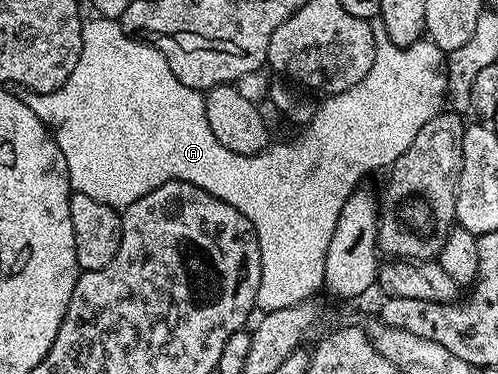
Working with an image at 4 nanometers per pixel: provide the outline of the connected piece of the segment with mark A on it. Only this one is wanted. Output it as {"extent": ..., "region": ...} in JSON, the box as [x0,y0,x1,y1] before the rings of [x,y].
{"extent":[22,18,448,313],"region":[[[376,18],[371,21],[371,29],[375,39],[373,67],[370,68],[369,74],[365,74],[365,78],[361,78],[361,82],[357,82],[357,86],[349,86],[349,90],[345,90],[341,94],[326,97],[322,101],[324,104],[316,112],[314,109],[309,123],[302,129],[304,132],[300,140],[295,140],[292,144],[272,143],[269,150],[260,152],[258,156],[233,154],[233,150],[225,150],[225,146],[221,146],[221,142],[217,142],[217,138],[213,138],[213,130],[209,130],[209,118],[205,114],[205,96],[202,91],[181,83],[173,74],[173,70],[169,70],[169,62],[165,62],[161,53],[151,44],[144,44],[141,40],[126,36],[118,20],[94,19],[88,19],[84,23],[81,34],[81,58],[77,58],[77,66],[73,66],[73,74],[69,74],[67,81],[56,92],[24,91],[22,93],[23,100],[29,106],[29,110],[33,110],[33,114],[37,114],[37,118],[41,118],[43,125],[55,137],[57,146],[61,146],[61,154],[65,154],[72,189],[75,192],[86,194],[97,202],[105,202],[110,208],[122,210],[133,202],[137,202],[137,198],[145,198],[145,194],[157,190],[157,186],[170,180],[180,180],[181,182],[189,182],[193,186],[213,194],[213,198],[233,206],[241,215],[249,218],[249,222],[257,234],[257,242],[261,250],[261,286],[257,286],[255,306],[260,313],[285,310],[285,306],[308,303],[314,297],[311,295],[323,288],[325,254],[329,250],[329,241],[333,239],[333,230],[337,230],[337,218],[341,218],[341,206],[345,206],[345,202],[362,185],[359,183],[362,182],[363,176],[369,172],[377,171],[378,168],[384,167],[383,169],[386,169],[394,164],[397,158],[401,158],[401,154],[405,154],[405,150],[409,150],[409,142],[413,142],[413,138],[417,138],[421,126],[425,126],[425,122],[429,122],[429,118],[433,118],[438,112],[444,111],[445,101],[448,99],[447,56],[445,53],[433,41],[426,38],[419,39],[416,44],[410,44],[408,48],[399,48],[389,38],[383,19]]]}

